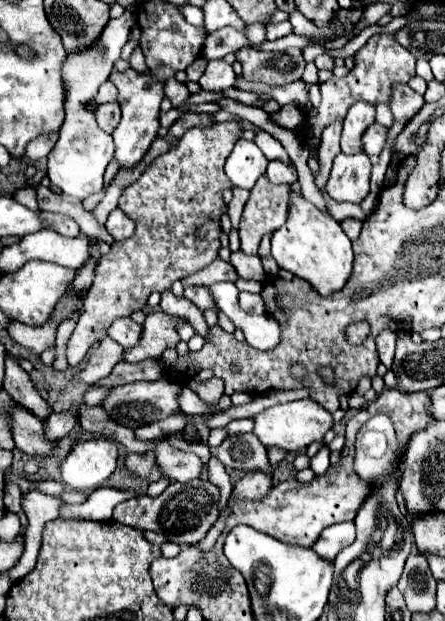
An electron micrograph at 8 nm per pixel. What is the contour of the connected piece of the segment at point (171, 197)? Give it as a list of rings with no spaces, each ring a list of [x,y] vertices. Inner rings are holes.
[[[236,120],[230,122],[214,122],[210,126],[194,126],[190,128],[178,142],[172,146],[164,156],[158,156],[144,172],[142,176],[124,188],[118,208],[126,212],[136,222],[136,232],[128,240],[114,242],[110,252],[102,256],[100,264],[96,266],[96,278],[88,294],[84,296],[84,308],[80,314],[80,320],[68,340],[68,364],[76,368],[84,362],[88,350],[108,336],[108,328],[112,320],[118,320],[122,316],[130,316],[132,312],[146,306],[146,300],[152,292],[164,292],[170,290],[172,282],[190,276],[192,272],[198,272],[206,264],[210,264],[214,258],[218,258],[220,250],[220,232],[222,214],[228,212],[222,192],[226,188],[232,188],[232,182],[224,174],[224,162],[230,156],[234,144],[240,140],[240,134],[244,132],[242,124]]]

